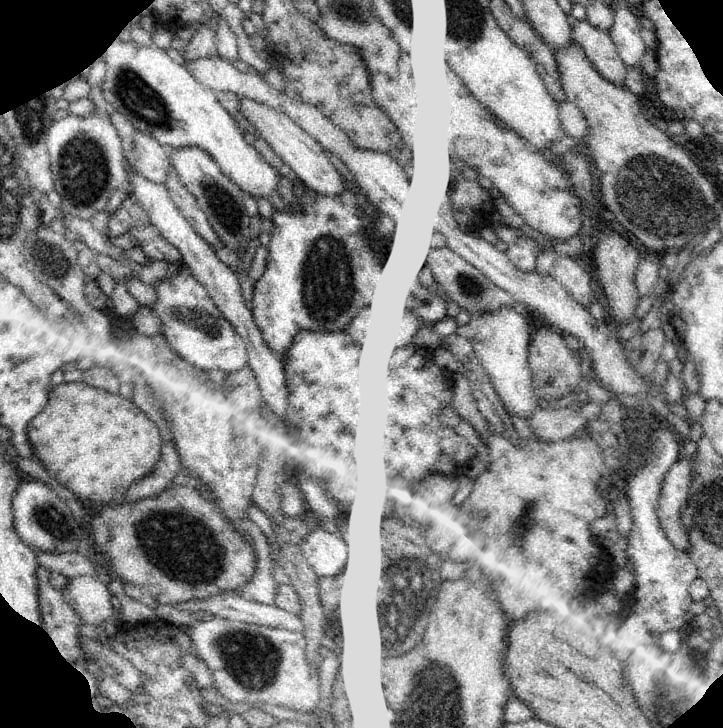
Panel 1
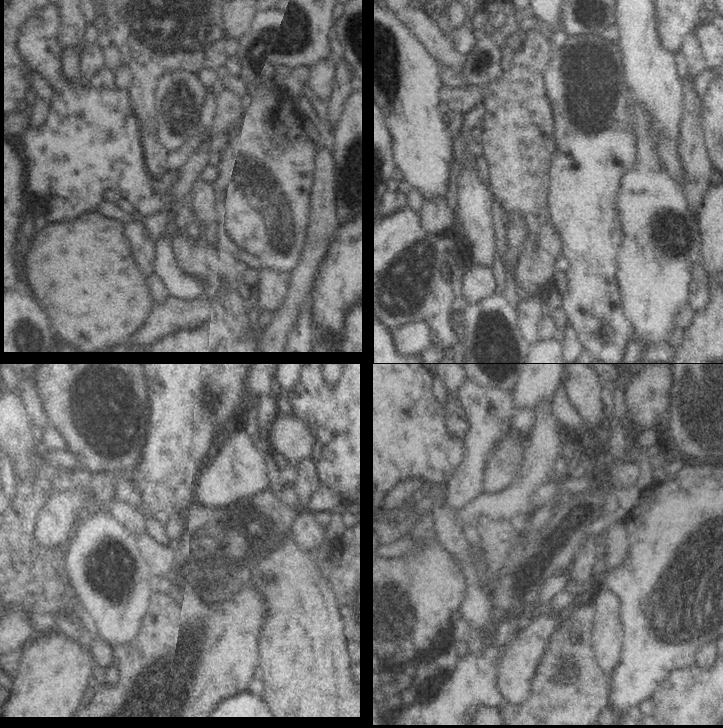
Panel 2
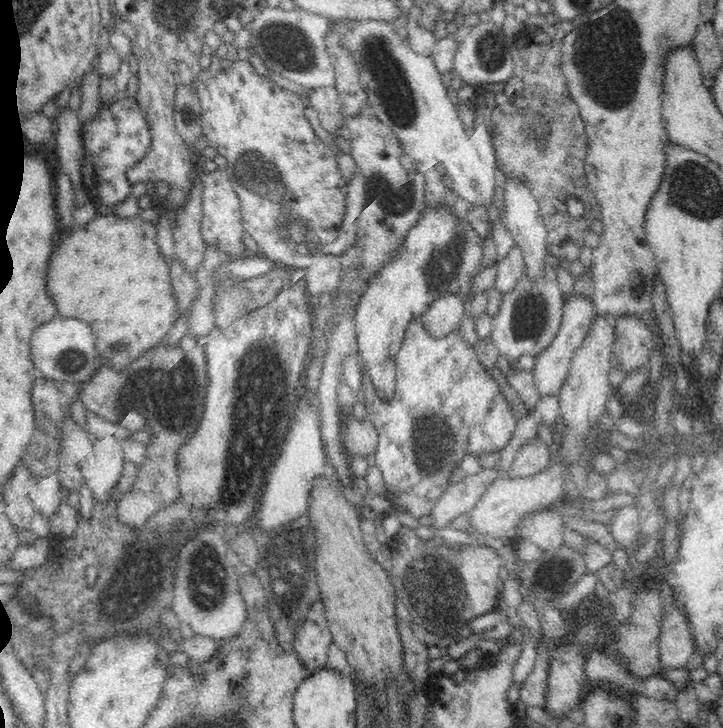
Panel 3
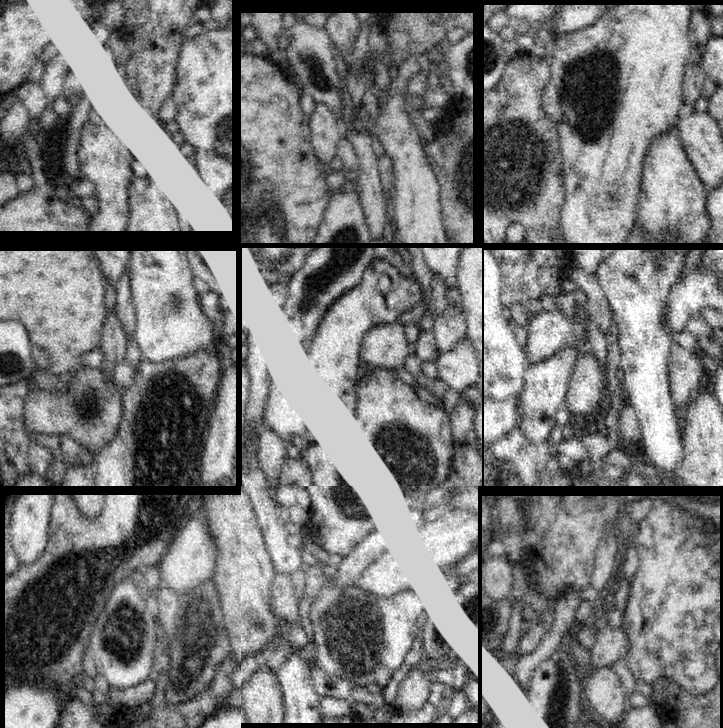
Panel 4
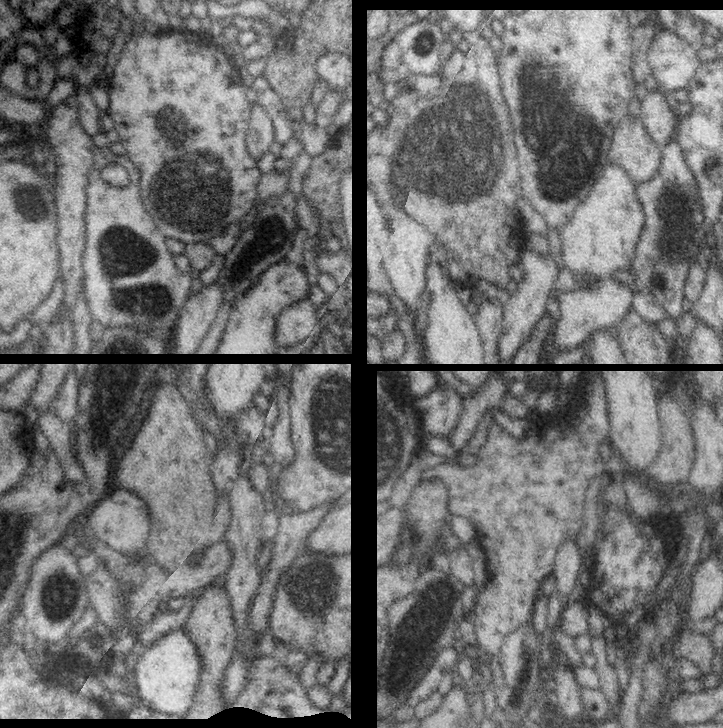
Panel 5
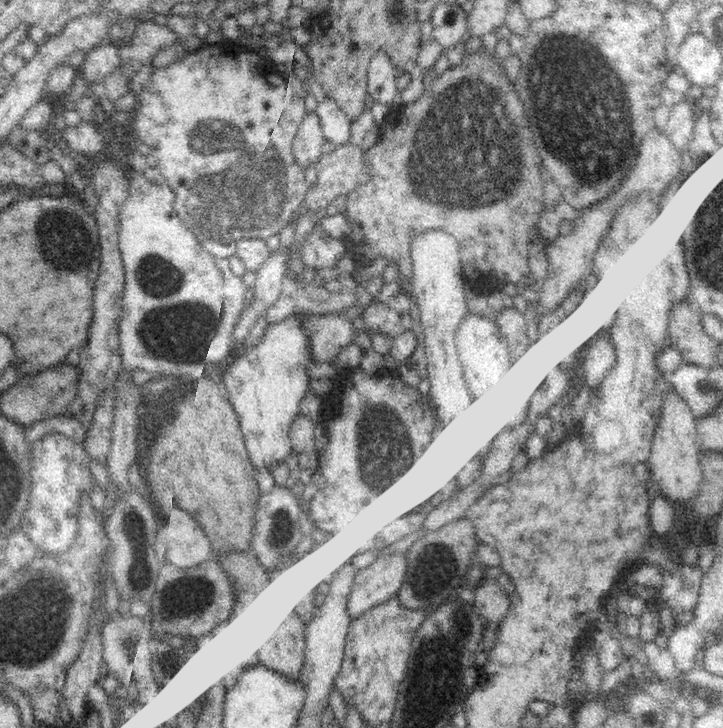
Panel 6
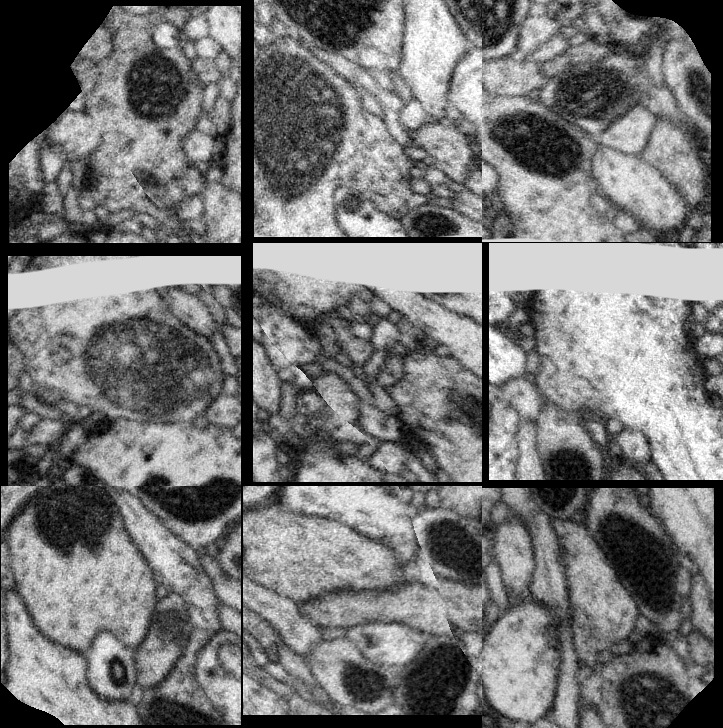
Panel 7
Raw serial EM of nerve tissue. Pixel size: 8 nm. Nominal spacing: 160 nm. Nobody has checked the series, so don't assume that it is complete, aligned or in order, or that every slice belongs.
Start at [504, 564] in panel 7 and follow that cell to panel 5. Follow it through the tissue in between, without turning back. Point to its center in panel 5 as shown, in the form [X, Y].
[344, 530]

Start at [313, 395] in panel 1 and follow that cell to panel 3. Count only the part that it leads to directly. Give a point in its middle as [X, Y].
[442, 409]

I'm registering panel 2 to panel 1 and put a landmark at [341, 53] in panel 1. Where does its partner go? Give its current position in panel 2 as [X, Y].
[559, 108]

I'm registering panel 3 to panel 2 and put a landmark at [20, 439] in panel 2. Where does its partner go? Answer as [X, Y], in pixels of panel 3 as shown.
[75, 443]

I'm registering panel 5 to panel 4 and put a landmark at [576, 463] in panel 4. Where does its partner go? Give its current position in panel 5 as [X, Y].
[539, 441]

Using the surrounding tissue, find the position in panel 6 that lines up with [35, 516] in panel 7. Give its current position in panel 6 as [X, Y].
[33, 214]

